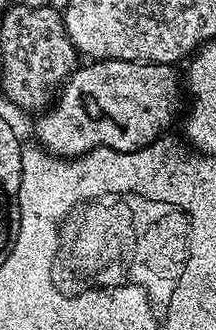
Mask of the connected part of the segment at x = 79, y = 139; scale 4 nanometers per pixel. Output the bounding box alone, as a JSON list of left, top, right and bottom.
[35,58,182,158]

